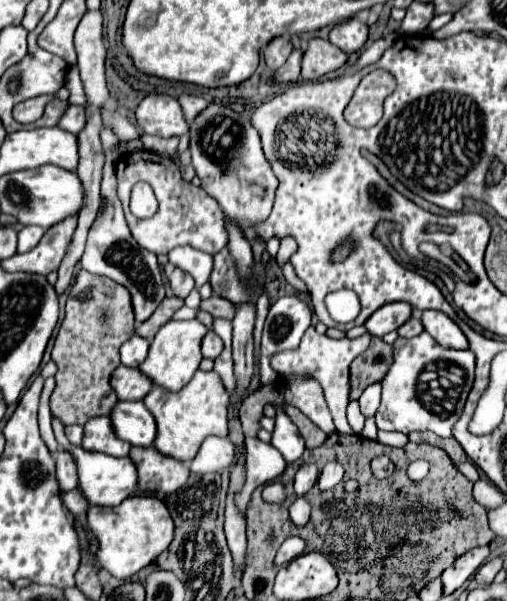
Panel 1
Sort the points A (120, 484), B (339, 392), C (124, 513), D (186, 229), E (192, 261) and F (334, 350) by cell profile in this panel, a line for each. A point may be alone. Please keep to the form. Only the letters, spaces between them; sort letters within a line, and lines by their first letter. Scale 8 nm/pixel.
A
B F
C
D
E

